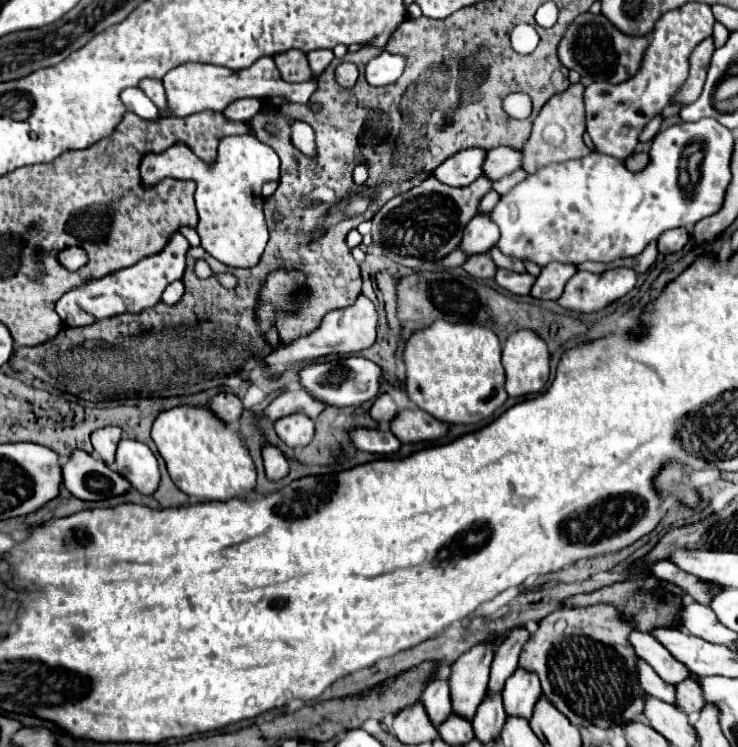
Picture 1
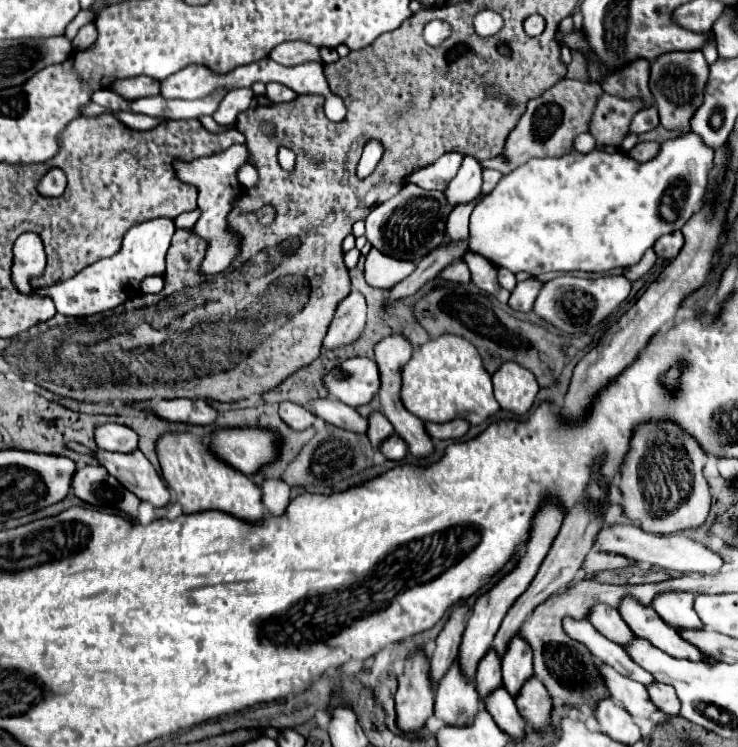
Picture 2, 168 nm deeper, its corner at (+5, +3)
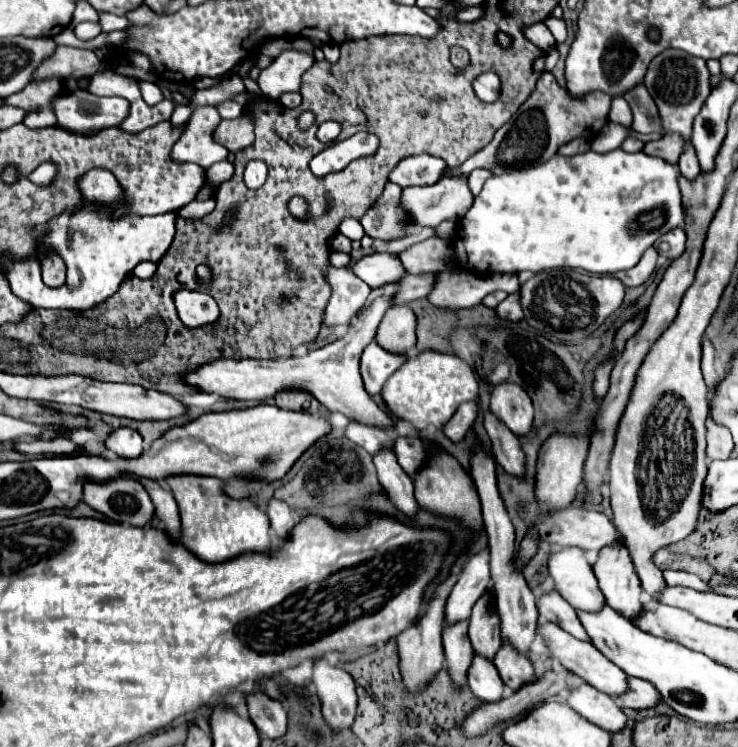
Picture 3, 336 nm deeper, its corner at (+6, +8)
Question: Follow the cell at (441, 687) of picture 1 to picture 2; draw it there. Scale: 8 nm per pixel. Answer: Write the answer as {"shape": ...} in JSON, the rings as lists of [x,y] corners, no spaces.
{"shape":[[[466,604],[452,608],[442,632],[438,634],[436,648],[430,656],[430,674],[432,674],[434,682],[438,682],[438,678],[442,678],[442,674],[452,666],[454,658],[458,656],[468,614],[470,614],[470,608]]]}

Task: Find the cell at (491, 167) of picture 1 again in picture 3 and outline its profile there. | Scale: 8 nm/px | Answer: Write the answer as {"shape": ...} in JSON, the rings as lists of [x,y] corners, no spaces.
{"shape":[[[443,177],[435,185],[427,187],[407,187],[403,189],[401,205],[409,211],[415,225],[429,225],[437,227],[441,221],[459,221],[467,209],[473,205],[473,193],[469,189],[467,177]]]}

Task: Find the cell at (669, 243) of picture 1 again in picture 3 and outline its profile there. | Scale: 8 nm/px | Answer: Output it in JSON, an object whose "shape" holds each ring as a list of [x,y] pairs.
{"shape":[[[681,227],[661,235],[661,239],[655,241],[655,249],[665,259],[677,259],[685,251],[685,231]]]}

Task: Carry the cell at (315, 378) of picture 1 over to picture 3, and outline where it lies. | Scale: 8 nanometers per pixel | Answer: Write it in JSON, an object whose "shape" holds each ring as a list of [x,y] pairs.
{"shape":[[[375,341],[365,347],[361,355],[361,377],[365,383],[365,391],[369,395],[377,395],[385,381],[403,365],[405,355],[393,355],[381,349]]]}

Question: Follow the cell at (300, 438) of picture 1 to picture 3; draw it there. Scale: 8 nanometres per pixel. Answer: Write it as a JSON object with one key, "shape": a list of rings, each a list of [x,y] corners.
{"shape":[[[283,391],[275,395],[275,405],[281,409],[289,409],[289,411],[297,411],[297,413],[311,413],[317,415],[319,413],[319,403],[301,391]]]}

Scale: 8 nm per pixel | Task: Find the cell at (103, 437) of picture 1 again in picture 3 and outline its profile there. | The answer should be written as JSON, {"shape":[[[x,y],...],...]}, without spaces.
{"shape":[[[119,427],[119,429],[113,429],[107,439],[105,439],[105,445],[117,453],[119,457],[125,457],[125,459],[135,459],[141,455],[143,447],[141,447],[141,435],[135,431],[135,429],[129,429],[129,427]]]}

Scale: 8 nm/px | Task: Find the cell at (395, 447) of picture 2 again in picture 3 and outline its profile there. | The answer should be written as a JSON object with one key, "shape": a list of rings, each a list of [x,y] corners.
{"shape":[[[397,437],[393,451],[397,455],[399,465],[413,477],[413,473],[425,461],[425,443],[419,437]]]}

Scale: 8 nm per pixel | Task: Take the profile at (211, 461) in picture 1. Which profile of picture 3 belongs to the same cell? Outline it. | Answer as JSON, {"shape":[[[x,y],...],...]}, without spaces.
{"shape":[[[169,475],[167,487],[173,491],[181,513],[181,543],[189,547],[199,559],[219,563],[233,559],[247,551],[269,551],[269,519],[249,497],[233,499],[225,493],[227,481],[203,475]]]}

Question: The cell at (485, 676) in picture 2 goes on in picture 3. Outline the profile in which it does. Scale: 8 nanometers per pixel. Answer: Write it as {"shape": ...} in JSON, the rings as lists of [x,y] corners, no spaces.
{"shape":[[[483,595],[469,617],[469,639],[475,653],[481,653],[481,657],[489,657],[493,661],[497,649],[501,647],[499,637],[499,617],[497,613],[487,611],[487,597]]]}

